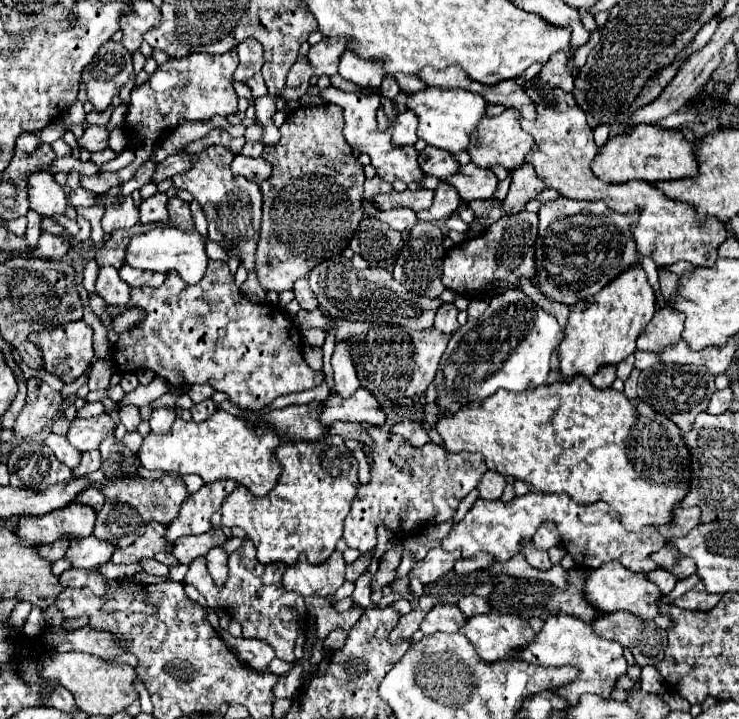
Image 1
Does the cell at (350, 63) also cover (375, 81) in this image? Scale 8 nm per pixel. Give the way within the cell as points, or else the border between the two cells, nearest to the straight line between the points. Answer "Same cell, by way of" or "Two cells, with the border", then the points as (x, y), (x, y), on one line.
Same cell, by way of (375, 79)

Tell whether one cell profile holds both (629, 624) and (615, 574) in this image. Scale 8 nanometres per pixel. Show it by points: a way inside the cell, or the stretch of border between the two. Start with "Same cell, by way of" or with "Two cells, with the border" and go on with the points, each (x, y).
Two cells, with the border (602, 614), (628, 611), (633, 615), (642, 617), (645, 621), (654, 621), (657, 627), (668, 630)

